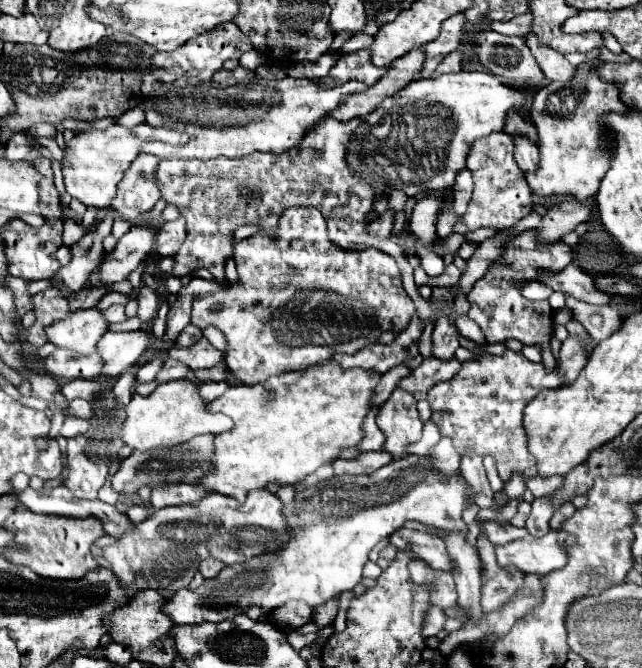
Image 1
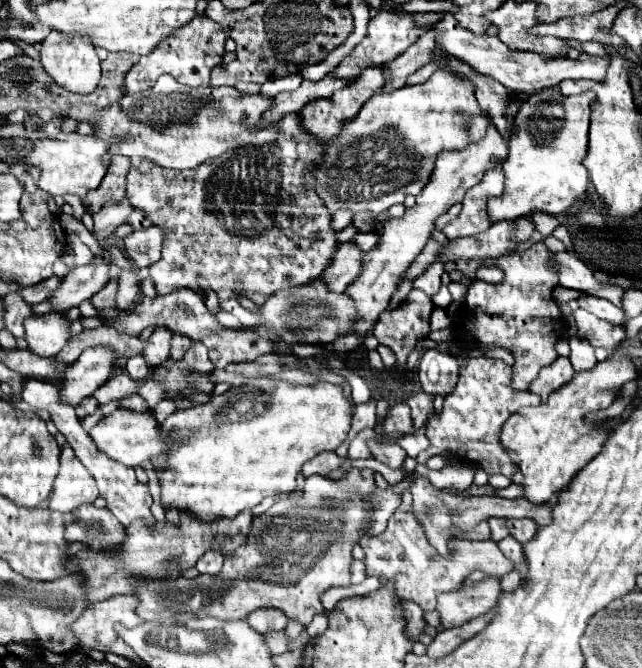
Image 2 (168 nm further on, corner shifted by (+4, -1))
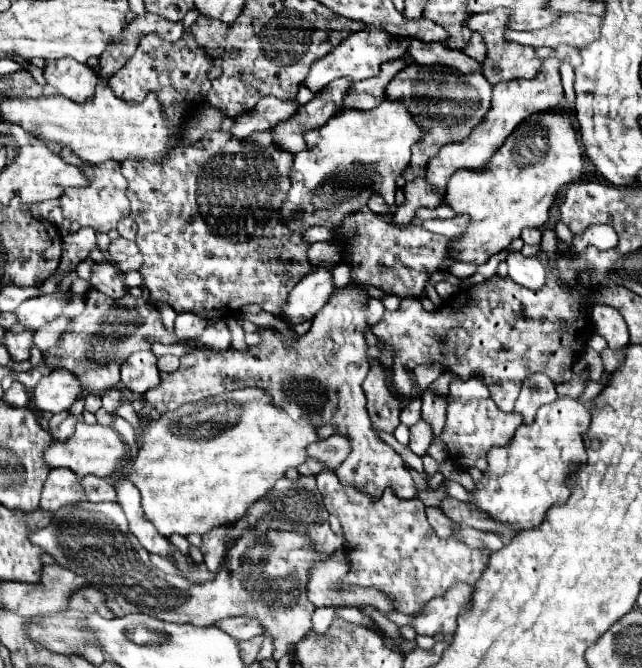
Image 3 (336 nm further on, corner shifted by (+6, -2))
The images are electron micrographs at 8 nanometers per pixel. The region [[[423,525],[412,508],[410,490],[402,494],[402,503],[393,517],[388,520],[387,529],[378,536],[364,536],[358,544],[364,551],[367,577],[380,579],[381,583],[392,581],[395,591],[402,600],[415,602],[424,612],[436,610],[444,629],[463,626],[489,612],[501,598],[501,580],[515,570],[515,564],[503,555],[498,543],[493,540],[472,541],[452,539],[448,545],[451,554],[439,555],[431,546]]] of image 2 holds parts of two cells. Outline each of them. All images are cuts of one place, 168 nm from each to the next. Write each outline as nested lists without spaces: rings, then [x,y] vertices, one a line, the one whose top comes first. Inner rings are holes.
[[[407,489],[402,494],[402,503],[388,520],[387,529],[378,536],[364,536],[358,542],[365,554],[367,577],[376,577],[381,583],[392,581],[396,593],[402,600],[415,602],[424,612],[436,610],[440,594],[457,590],[474,570],[490,574],[491,577],[502,578],[516,569],[515,564],[503,555],[498,543],[492,539],[452,539],[448,543],[451,554],[444,556],[439,555],[438,550],[431,546],[424,532],[423,525],[413,512],[412,495]]]
[[[474,570],[463,585],[452,593],[440,594],[436,611],[444,629],[463,626],[489,612],[501,598],[501,580],[490,574]]]

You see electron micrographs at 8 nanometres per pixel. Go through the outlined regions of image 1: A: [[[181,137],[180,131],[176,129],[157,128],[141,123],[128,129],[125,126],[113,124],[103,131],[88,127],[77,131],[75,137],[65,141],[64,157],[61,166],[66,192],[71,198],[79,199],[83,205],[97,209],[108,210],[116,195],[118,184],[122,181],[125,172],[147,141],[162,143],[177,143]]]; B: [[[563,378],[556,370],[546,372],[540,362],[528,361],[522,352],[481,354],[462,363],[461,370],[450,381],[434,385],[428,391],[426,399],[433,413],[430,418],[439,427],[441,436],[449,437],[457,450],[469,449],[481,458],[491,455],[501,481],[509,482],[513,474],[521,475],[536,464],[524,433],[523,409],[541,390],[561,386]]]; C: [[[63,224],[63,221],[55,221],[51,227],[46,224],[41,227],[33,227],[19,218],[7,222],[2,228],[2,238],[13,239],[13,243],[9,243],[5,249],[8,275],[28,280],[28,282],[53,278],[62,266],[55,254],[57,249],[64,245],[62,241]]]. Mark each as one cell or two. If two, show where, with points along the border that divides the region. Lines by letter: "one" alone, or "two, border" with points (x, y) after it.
A: one
B: one
C: one

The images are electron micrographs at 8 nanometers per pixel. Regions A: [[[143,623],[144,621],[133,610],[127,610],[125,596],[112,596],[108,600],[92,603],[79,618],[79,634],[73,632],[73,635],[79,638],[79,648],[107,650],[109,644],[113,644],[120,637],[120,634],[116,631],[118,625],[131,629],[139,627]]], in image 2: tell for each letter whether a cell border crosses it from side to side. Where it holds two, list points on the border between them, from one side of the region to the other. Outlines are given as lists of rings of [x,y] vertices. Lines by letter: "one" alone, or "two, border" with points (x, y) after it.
A: one

